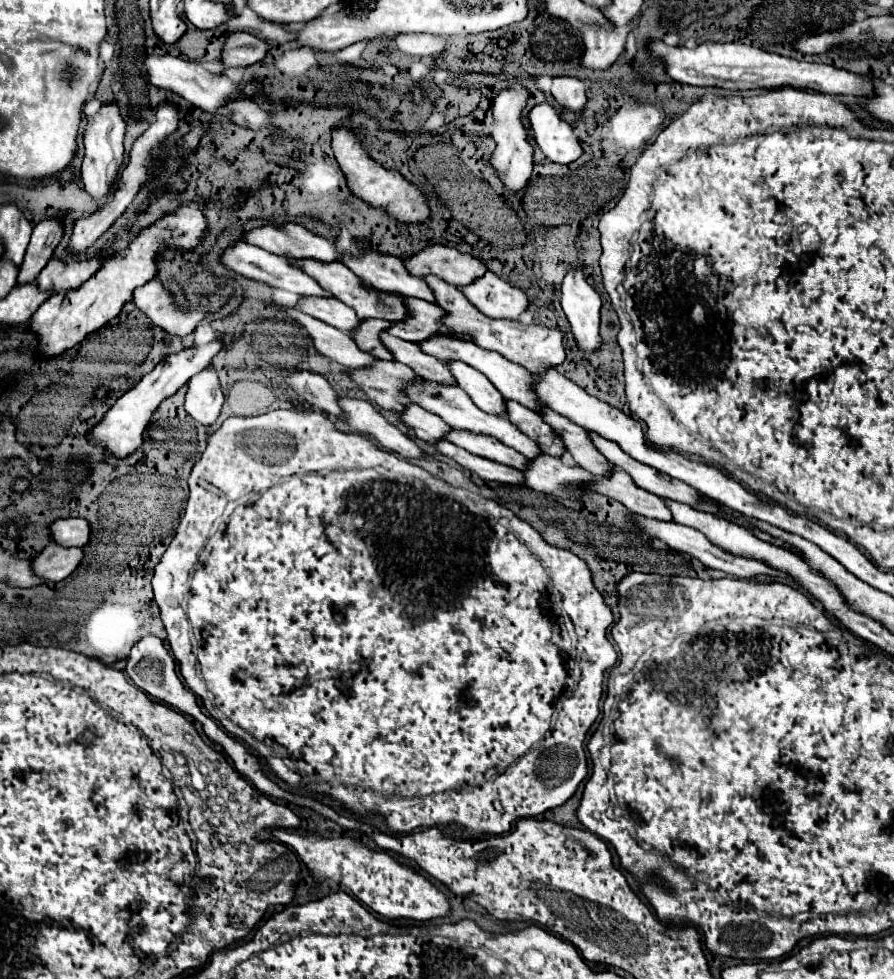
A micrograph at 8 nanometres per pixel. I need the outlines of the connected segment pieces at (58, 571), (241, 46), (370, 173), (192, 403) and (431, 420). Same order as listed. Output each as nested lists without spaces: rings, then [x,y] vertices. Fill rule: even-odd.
[[[50,543],[32,559],[32,573],[48,583],[58,583],[66,579],[78,567],[80,561],[82,549],[64,549],[60,545]]]
[[[232,33],[226,39],[222,65],[224,67],[248,67],[264,59],[270,45],[250,33]]]
[[[336,127],[334,129],[334,139],[332,139],[332,149],[334,155],[348,177],[348,187],[352,193],[356,193],[360,199],[368,201],[374,207],[384,207],[392,217],[396,217],[402,223],[416,223],[416,221],[426,221],[428,219],[428,205],[424,201],[424,195],[410,183],[406,181],[398,171],[386,171],[384,167],[376,165],[368,153],[360,147],[360,143],[354,139],[354,133],[348,131],[346,127]]]
[[[208,365],[208,369],[200,371],[196,377],[192,377],[192,381],[188,381],[186,411],[198,423],[212,425],[220,415],[222,405],[224,405],[224,393],[220,387],[218,373],[214,365]]]
[[[408,403],[404,407],[404,411],[394,413],[396,419],[400,419],[408,429],[412,429],[416,433],[416,437],[420,437],[422,441],[438,441],[444,437],[444,433],[450,431],[450,427],[440,421],[438,415],[428,413],[426,409],[422,409],[416,403]]]

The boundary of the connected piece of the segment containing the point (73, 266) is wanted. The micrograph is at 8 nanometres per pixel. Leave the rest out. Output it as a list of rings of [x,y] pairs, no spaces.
[[[100,257],[84,261],[50,261],[36,277],[36,283],[40,285],[40,291],[48,291],[50,295],[66,293],[88,281],[96,269],[100,269]]]

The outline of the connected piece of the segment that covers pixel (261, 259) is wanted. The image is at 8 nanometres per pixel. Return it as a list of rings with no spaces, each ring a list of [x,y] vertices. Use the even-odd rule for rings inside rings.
[[[236,241],[232,243],[230,247],[224,249],[224,253],[220,255],[220,263],[232,271],[232,273],[238,273],[242,277],[248,277],[248,279],[254,279],[254,281],[262,281],[270,287],[276,287],[276,289],[284,289],[284,291],[290,291],[290,293],[296,293],[296,295],[330,295],[328,291],[324,291],[316,281],[312,281],[312,277],[308,277],[306,273],[302,273],[300,269],[292,267],[288,263],[286,257],[280,257],[280,255],[274,255],[274,253],[268,253],[260,247],[254,247],[254,245],[248,245],[244,241]]]

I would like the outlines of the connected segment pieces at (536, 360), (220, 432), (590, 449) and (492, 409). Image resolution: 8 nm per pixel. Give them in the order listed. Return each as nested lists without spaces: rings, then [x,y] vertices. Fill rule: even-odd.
[[[426,275],[422,279],[432,289],[434,297],[436,297],[436,305],[442,307],[444,313],[448,313],[448,317],[444,317],[444,323],[450,329],[456,329],[456,333],[464,333],[464,335],[472,337],[472,341],[476,345],[490,349],[490,351],[498,351],[506,359],[526,367],[532,373],[536,373],[544,367],[556,367],[566,359],[564,347],[562,347],[562,333],[558,329],[548,329],[548,327],[540,327],[540,325],[522,325],[520,321],[512,321],[512,319],[490,319],[490,317],[482,315],[476,307],[472,307],[472,303],[454,285],[446,283],[434,275]]]
[[[280,411],[278,421],[270,419],[270,427],[264,421],[260,421],[262,427],[258,427],[258,419],[260,417],[252,417],[252,419],[230,419],[226,421],[222,427],[218,427],[216,431],[212,431],[208,435],[208,445],[200,457],[200,461],[192,467],[192,473],[188,478],[188,503],[184,509],[184,517],[180,519],[180,525],[176,529],[176,535],[172,539],[172,543],[168,545],[168,549],[164,551],[160,563],[154,569],[154,579],[152,579],[152,587],[154,587],[154,599],[160,605],[160,617],[164,621],[164,627],[168,631],[168,641],[170,641],[170,649],[174,659],[180,663],[180,673],[188,685],[188,689],[192,689],[202,701],[204,707],[208,709],[208,713],[212,715],[212,719],[216,719],[230,735],[234,735],[236,739],[240,739],[242,743],[246,743],[264,763],[266,767],[272,771],[274,777],[282,779],[288,787],[292,789],[302,789],[308,791],[312,795],[320,795],[320,797],[330,797],[332,801],[340,803],[344,809],[348,809],[354,817],[378,817],[386,823],[386,827],[394,833],[412,833],[416,829],[422,827],[450,827],[460,831],[464,837],[482,837],[482,835],[500,835],[506,833],[510,829],[510,825],[518,819],[528,819],[528,817],[538,817],[548,809],[560,807],[562,803],[566,803],[574,791],[578,789],[578,785],[582,783],[582,779],[588,775],[588,763],[586,763],[586,753],[584,753],[584,743],[586,743],[586,735],[588,729],[592,727],[592,723],[596,721],[600,709],[600,697],[604,691],[604,675],[606,671],[616,663],[616,651],[610,645],[608,637],[606,637],[606,629],[612,625],[614,617],[610,607],[604,603],[604,597],[598,593],[598,589],[592,583],[592,575],[590,569],[586,567],[586,563],[582,559],[578,559],[572,551],[568,549],[560,549],[554,547],[550,543],[546,543],[542,539],[542,535],[528,525],[526,521],[518,519],[512,511],[508,511],[508,519],[500,517],[500,505],[488,499],[478,501],[478,497],[468,497],[466,491],[460,491],[452,485],[448,485],[446,481],[432,477],[430,473],[426,473],[422,467],[412,465],[408,461],[404,461],[401,457],[392,451],[377,447],[366,437],[366,435],[358,435],[358,433],[344,433],[338,431],[324,415],[320,413],[298,413],[298,411]],[[512,553],[534,553],[542,565],[548,569],[548,573],[554,579],[552,581],[520,581],[520,589],[508,589],[508,579],[512,579]],[[572,617],[572,623],[576,625],[576,633],[578,633],[578,647],[572,647],[572,639],[566,627],[566,619]]]
[[[538,409],[536,411],[544,423],[552,425],[552,429],[556,429],[556,433],[560,433],[560,439],[564,441],[566,451],[574,457],[574,461],[590,471],[592,475],[606,475],[608,469],[612,469],[612,465],[596,451],[596,447],[592,445],[588,433],[584,427],[568,421],[566,417],[550,411],[550,409]]]
[[[444,361],[448,365],[452,377],[456,377],[456,383],[472,397],[472,401],[486,413],[492,415],[504,415],[504,397],[502,393],[484,377],[478,373],[478,369],[472,369],[470,365],[464,365],[460,361]]]

